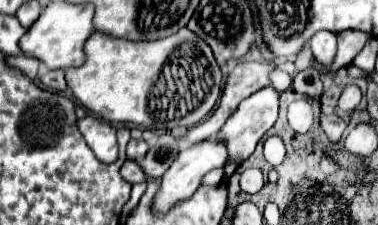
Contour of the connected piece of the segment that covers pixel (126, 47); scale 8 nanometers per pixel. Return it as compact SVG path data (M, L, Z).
M181 28L173 36L155 42L131 42L123 38L111 38L95 32L85 44L85 62L79 68L67 68L65 80L71 94L85 106L91 114L111 122L111 124L133 124L141 128L153 128L153 118L147 110L147 96L157 82L163 64L169 54L195 34L189 28Z

